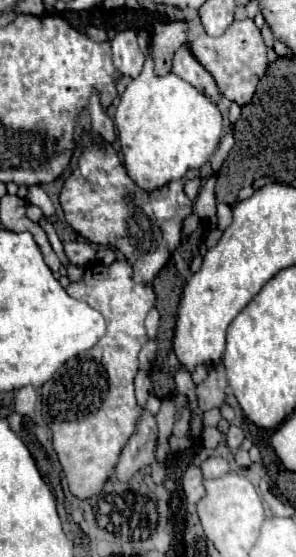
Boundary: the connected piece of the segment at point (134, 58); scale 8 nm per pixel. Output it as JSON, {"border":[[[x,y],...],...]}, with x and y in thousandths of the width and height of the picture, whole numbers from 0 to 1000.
{"border":[[[405,56],[378,74],[378,110],[399,131],[466,138],[486,117],[486,95],[466,84],[453,56]]]}

